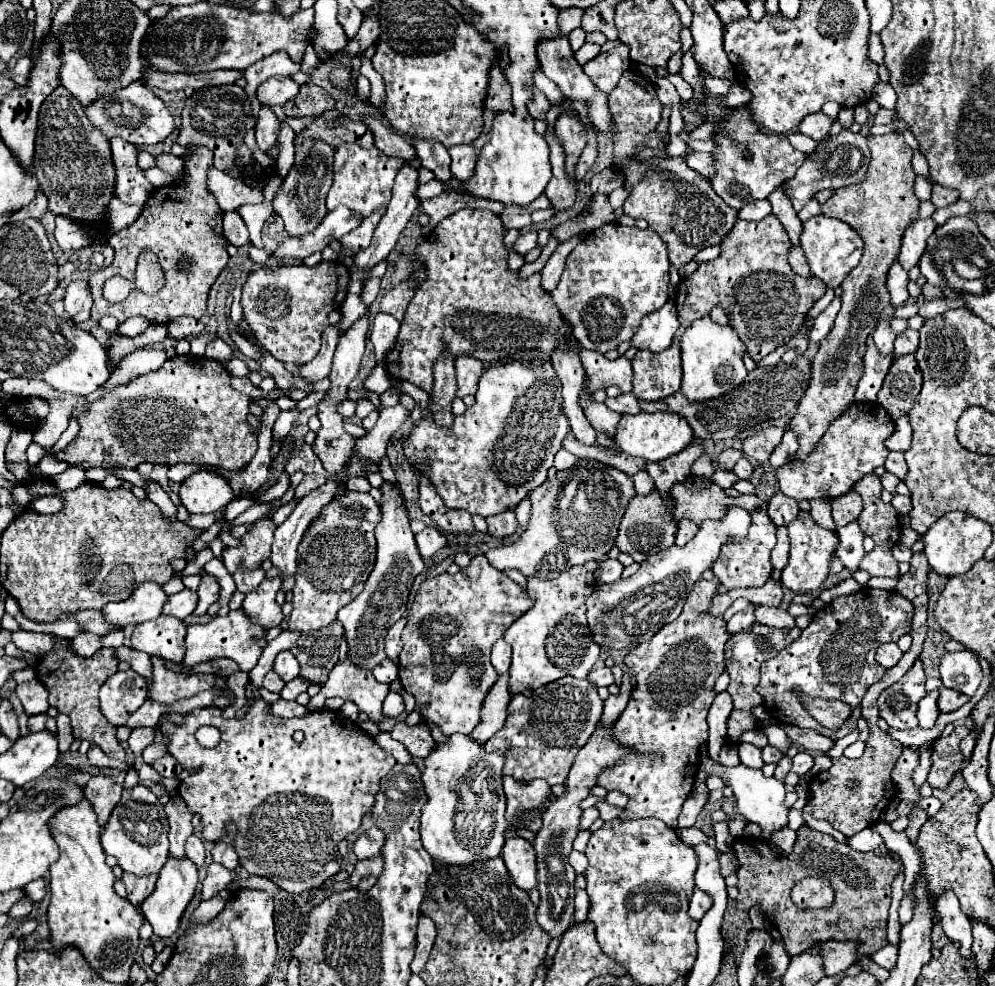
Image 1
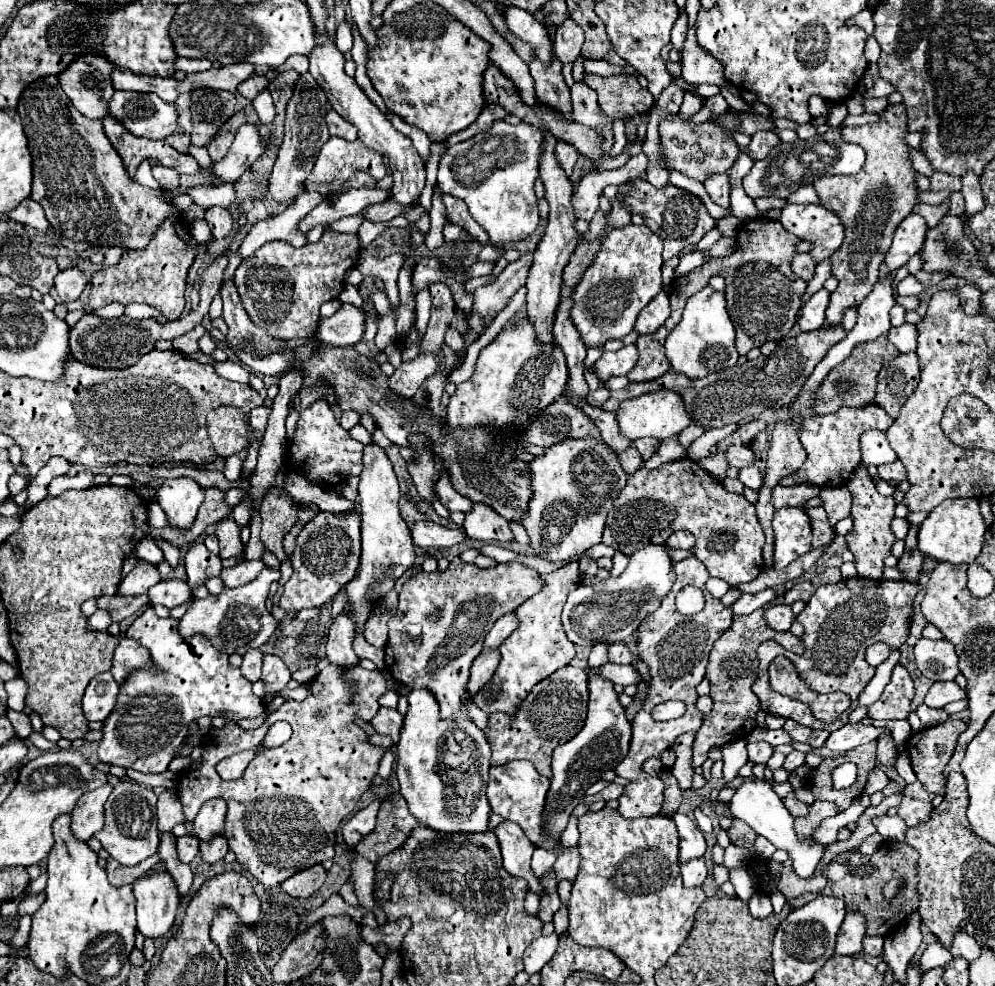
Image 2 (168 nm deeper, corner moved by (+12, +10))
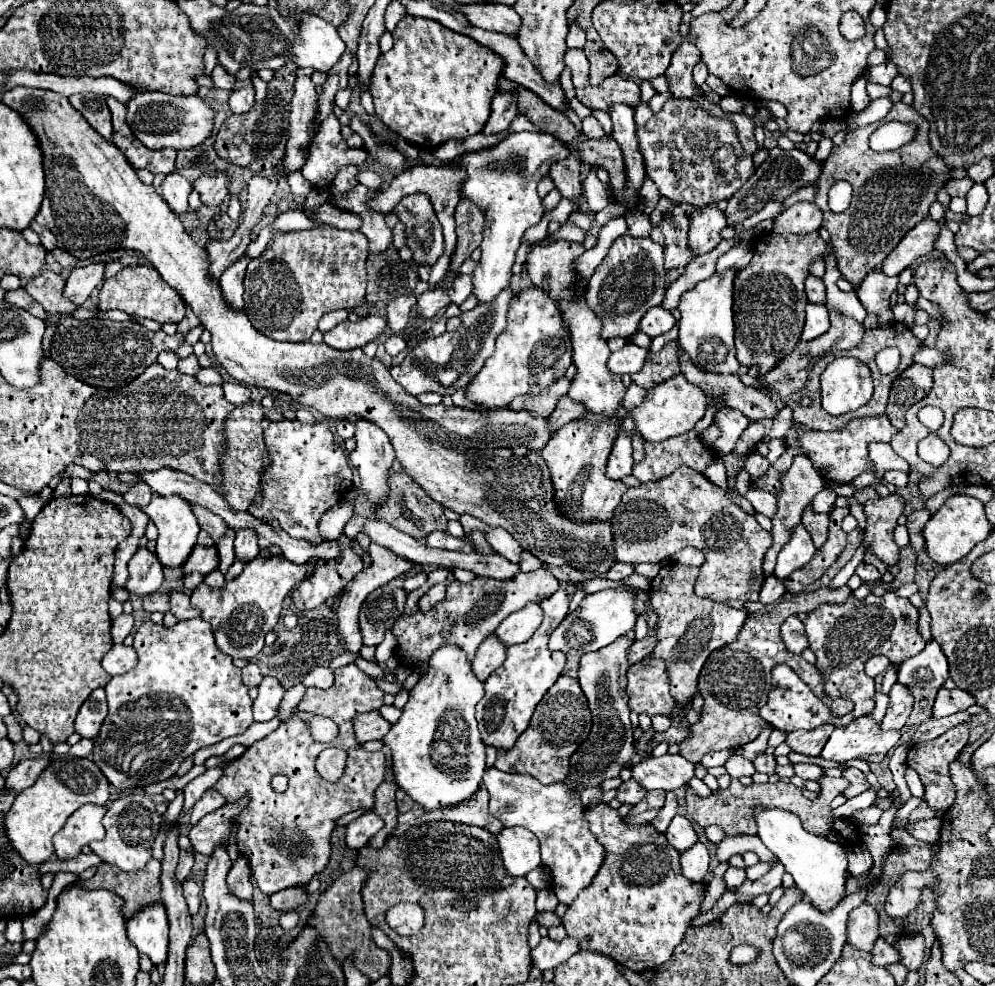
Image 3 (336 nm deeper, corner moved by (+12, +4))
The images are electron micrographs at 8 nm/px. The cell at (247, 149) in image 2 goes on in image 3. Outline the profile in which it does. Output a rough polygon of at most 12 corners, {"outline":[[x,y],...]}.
{"outline":[[225,173],[195,181],[203,205],[217,207],[229,195]]}

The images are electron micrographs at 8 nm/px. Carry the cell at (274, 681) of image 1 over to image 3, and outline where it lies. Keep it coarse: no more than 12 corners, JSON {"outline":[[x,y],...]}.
{"outline":[[255,663],[243,667],[243,683],[257,687],[261,683],[261,673]]}

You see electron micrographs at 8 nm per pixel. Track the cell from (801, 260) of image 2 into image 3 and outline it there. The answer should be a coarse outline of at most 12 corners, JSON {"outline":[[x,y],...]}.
{"outline":[[819,277],[805,281],[809,303],[825,303],[825,285]]}

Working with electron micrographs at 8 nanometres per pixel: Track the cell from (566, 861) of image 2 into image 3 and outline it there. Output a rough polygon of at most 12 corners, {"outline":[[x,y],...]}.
{"outline":[[485,771],[489,813],[537,835],[569,907],[605,859],[579,791]]}

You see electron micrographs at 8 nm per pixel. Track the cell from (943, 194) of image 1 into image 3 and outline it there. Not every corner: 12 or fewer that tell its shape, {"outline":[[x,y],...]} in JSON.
{"outline":[[951,179],[945,185],[951,197],[965,197],[973,181]]}

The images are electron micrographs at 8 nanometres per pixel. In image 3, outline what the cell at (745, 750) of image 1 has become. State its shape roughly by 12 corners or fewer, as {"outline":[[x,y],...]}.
{"outline":[[733,755],[727,761],[727,773],[733,779],[753,777],[757,773],[755,765]]}

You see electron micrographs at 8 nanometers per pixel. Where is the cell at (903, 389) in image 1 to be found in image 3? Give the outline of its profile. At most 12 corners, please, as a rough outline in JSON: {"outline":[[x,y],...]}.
{"outline":[[915,363],[893,381],[887,415],[897,429],[933,387],[933,369]]}

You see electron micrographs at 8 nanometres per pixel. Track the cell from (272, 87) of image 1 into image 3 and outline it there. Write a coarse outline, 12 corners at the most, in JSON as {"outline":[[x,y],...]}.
{"outline":[[253,85],[239,87],[229,97],[233,113],[247,113],[255,103]]}

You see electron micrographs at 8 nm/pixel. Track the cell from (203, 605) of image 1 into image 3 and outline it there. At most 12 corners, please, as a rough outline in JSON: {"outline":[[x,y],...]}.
{"outline":[[195,545],[183,573],[203,575],[219,567],[217,547]]}

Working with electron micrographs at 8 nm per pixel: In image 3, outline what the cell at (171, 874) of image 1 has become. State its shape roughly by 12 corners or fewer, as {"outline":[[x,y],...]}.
{"outline":[[163,905],[127,921],[127,937],[153,965],[167,961],[169,923]]}

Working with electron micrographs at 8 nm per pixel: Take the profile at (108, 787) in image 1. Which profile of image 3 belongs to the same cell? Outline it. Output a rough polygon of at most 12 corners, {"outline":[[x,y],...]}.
{"outline":[[79,807],[55,835],[55,855],[71,859],[103,839],[107,807]]}

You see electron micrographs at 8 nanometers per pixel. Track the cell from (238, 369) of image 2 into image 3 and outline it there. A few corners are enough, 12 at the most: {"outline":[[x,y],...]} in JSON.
{"outline":[[199,369],[195,379],[201,385],[223,383],[215,369]]}

